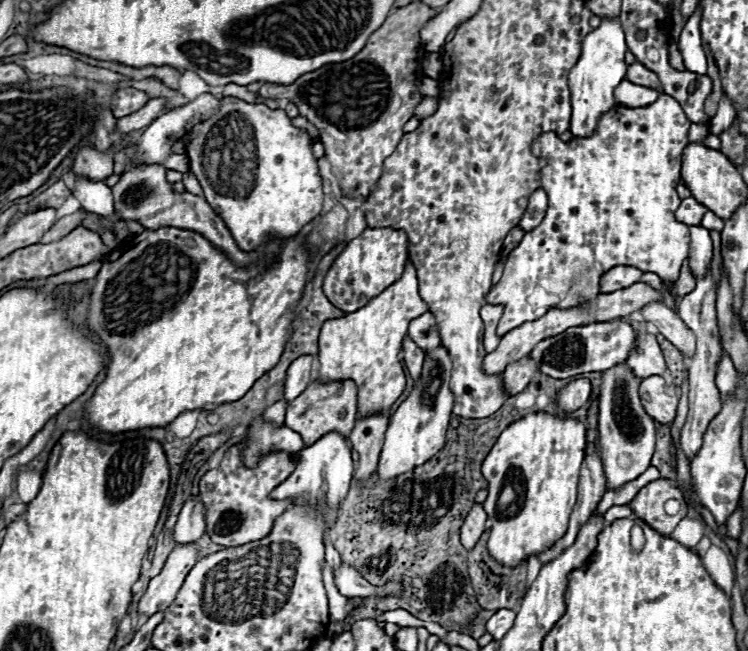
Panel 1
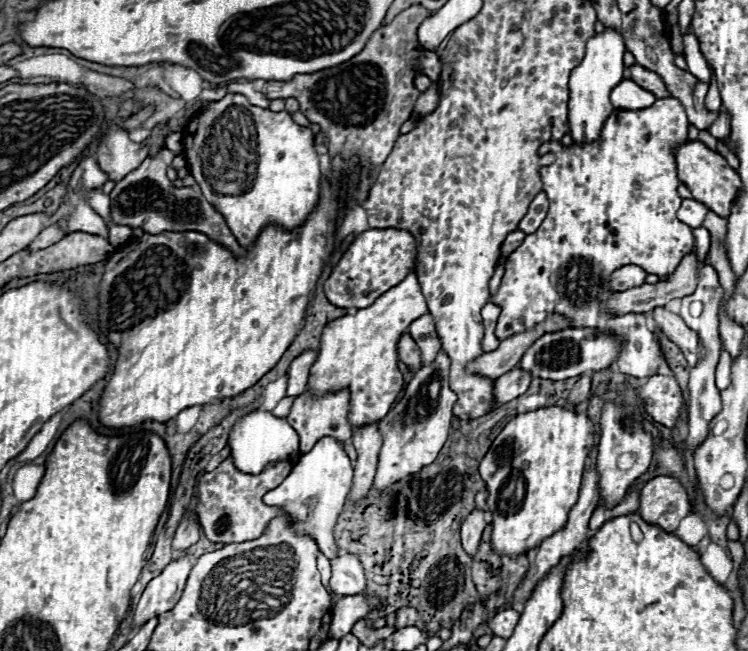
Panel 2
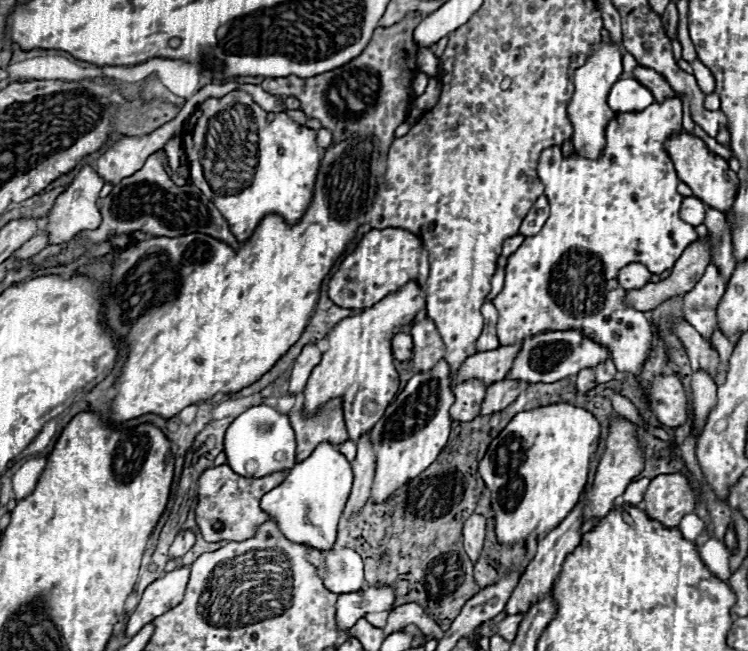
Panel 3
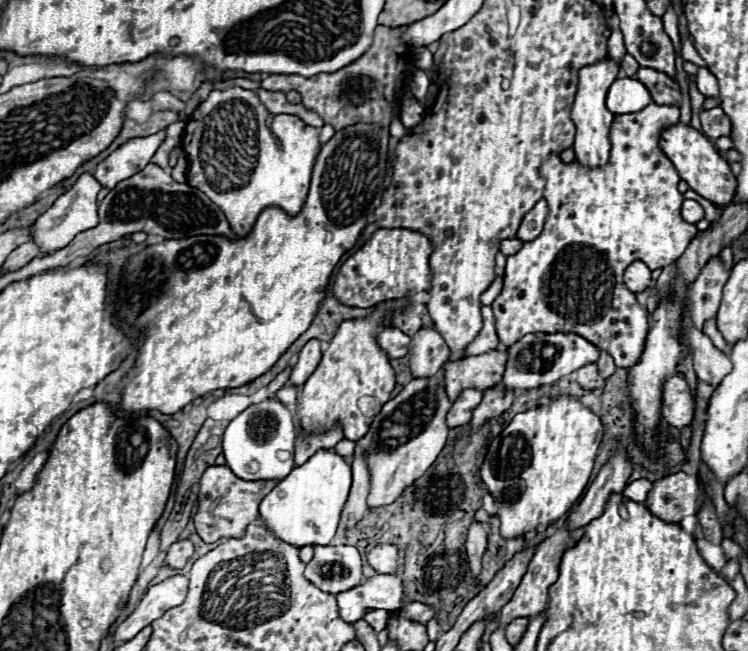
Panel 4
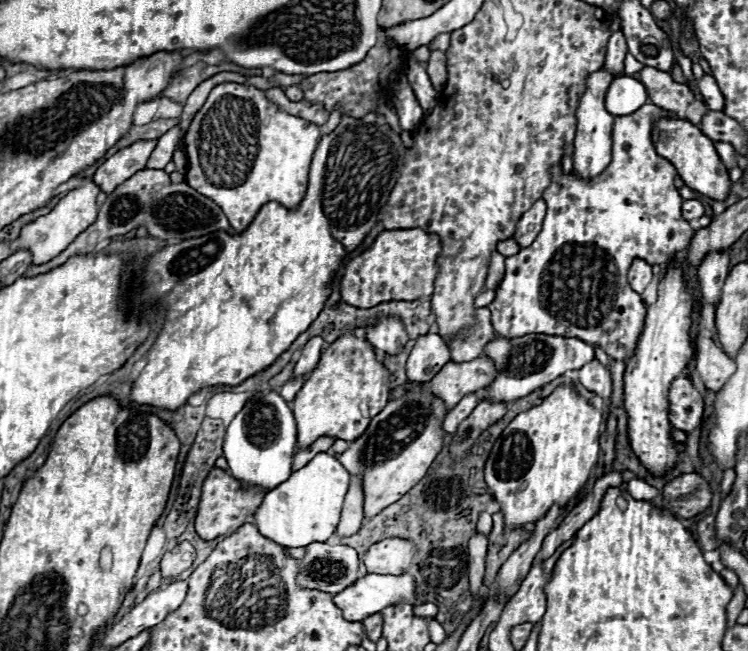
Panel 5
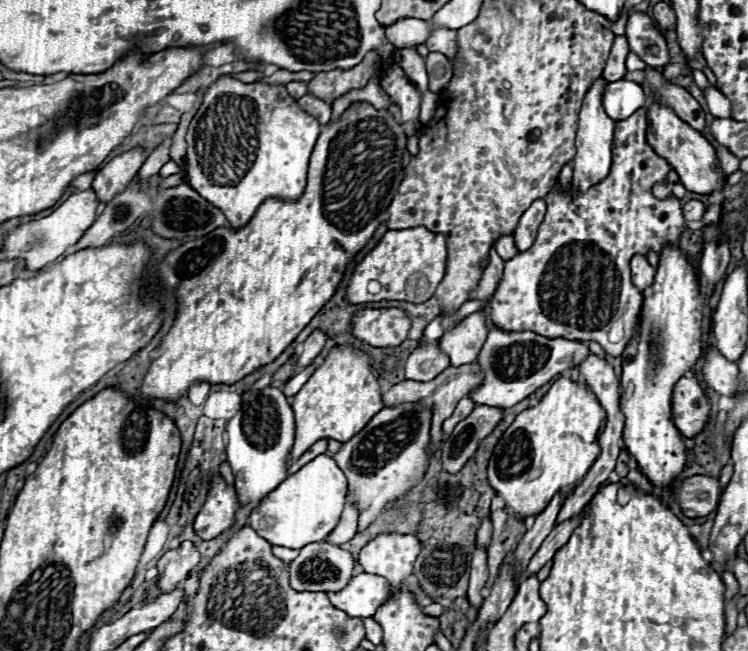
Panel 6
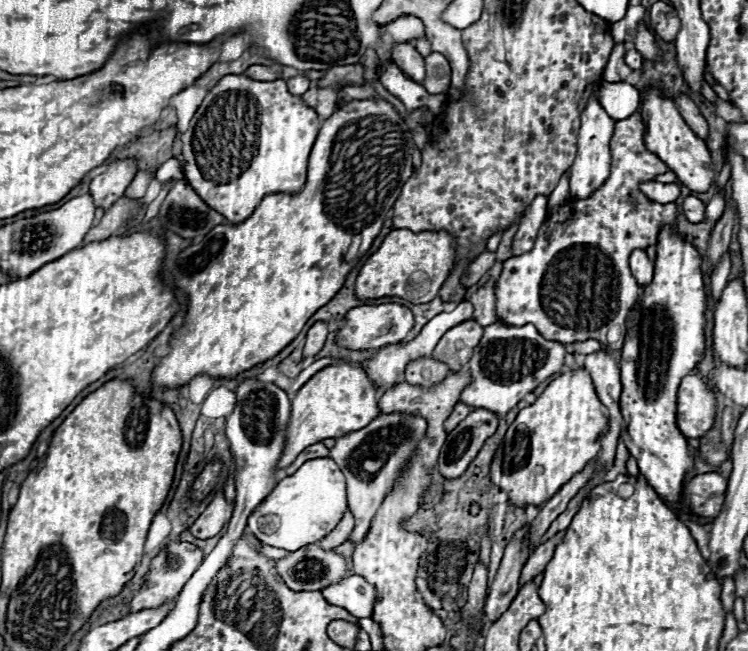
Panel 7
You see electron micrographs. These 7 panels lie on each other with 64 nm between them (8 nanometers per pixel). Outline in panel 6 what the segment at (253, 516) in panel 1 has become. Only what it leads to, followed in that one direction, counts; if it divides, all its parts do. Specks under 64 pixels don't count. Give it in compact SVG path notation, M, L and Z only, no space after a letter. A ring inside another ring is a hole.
M216 474L212 478L206 502L194 520L194 532L202 540L216 538L220 532L224 532L232 526L236 506L240 506L238 498L236 498L236 490L226 486L224 478L220 474Z

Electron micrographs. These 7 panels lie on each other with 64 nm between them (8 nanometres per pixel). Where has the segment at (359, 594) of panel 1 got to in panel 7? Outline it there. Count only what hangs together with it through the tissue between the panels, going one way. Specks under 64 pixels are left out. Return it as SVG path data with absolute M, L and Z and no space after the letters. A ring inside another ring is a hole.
M318 544L302 546L290 556L274 560L274 568L292 590L322 590L346 574L346 562L334 550L324 552Z

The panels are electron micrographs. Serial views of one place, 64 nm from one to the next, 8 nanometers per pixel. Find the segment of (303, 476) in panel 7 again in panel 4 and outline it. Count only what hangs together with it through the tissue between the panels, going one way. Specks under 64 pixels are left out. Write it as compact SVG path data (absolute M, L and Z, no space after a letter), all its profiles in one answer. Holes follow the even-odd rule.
M318 450L304 466L294 468L288 478L276 484L276 488L264 496L260 504L262 524L282 542L292 546L328 546L336 534L340 512L350 492L350 466L342 456L330 450Z

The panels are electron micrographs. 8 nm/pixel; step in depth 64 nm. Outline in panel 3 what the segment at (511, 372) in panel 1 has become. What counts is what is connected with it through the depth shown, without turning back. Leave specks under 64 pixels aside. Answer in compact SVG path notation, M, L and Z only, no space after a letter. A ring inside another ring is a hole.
M508 378L502 380L502 382L496 382L492 386L488 386L486 388L486 398L484 398L482 406L480 406L480 414L478 416L490 416L494 412L504 410L524 390L526 390L526 384L524 382L512 382Z

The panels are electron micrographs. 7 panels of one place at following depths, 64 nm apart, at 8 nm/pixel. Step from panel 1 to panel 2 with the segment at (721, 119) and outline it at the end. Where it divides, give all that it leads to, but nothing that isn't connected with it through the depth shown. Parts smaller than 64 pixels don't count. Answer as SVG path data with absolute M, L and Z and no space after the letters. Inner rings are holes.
M720 110L720 118L712 124L710 134L718 140L726 140L730 136L730 126L728 126L728 114L724 114L724 110Z

